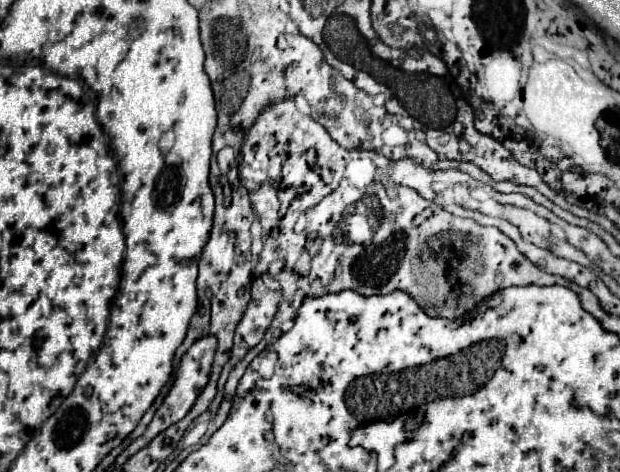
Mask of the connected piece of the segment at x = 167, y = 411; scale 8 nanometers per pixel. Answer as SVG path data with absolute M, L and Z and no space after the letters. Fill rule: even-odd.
M207 335L207 337L199 339L199 341L195 341L193 347L183 355L181 367L179 367L179 375L177 375L177 379L175 379L175 385L173 385L173 389L169 391L169 395L165 397L165 401L161 403L161 407L157 409L153 421L149 423L149 427L147 427L147 431L145 431L145 447L147 447L161 431L165 431L165 429L171 427L173 423L181 421L181 419L189 413L189 409L193 407L197 395L203 391L203 387L205 387L207 381L209 381L209 373L211 373L211 365L213 365L211 353L215 355L215 349L217 349L217 339L215 339L213 335ZM195 387L197 387L197 393L195 393Z

